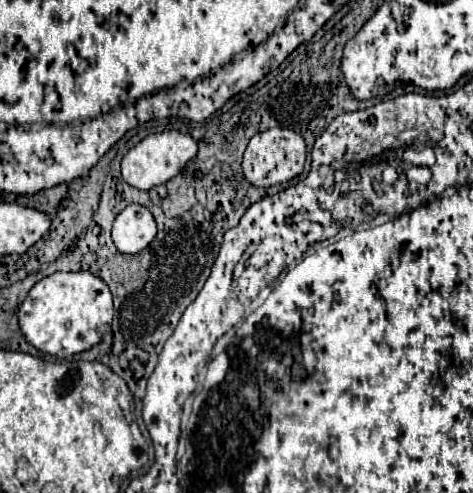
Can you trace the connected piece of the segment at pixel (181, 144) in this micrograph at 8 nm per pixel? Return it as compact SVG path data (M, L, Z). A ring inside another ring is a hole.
M164 131L164 133L148 135L124 155L122 179L140 191L148 191L156 185L170 181L174 175L178 175L184 169L184 165L196 157L196 151L198 151L196 141L190 135L184 135L180 131Z

